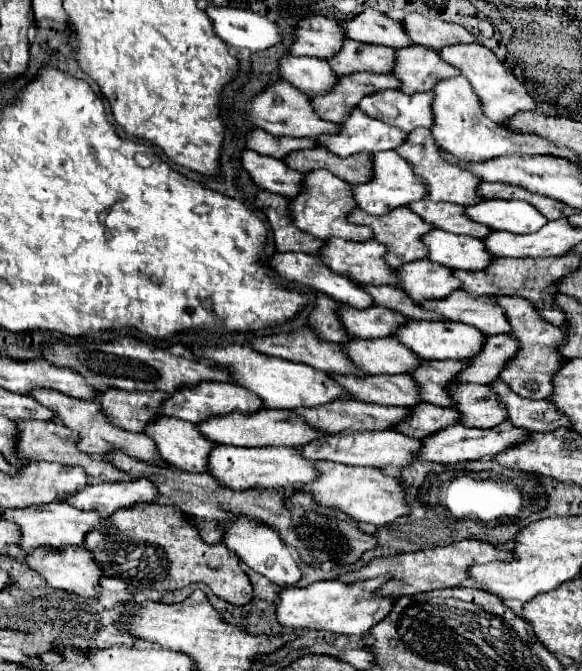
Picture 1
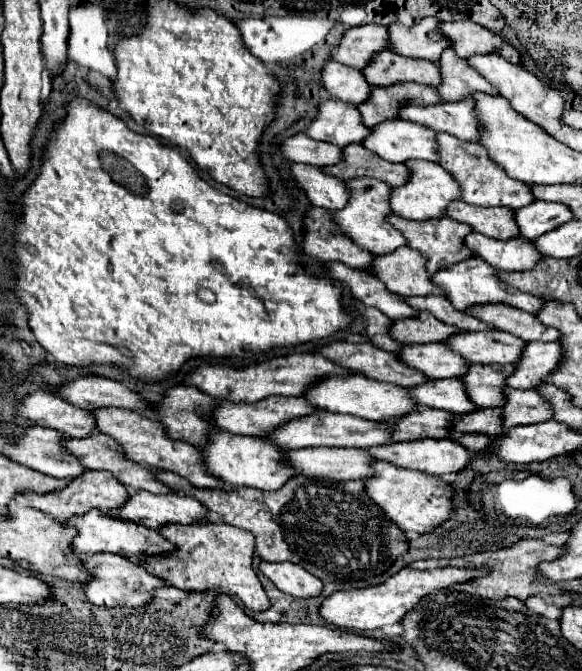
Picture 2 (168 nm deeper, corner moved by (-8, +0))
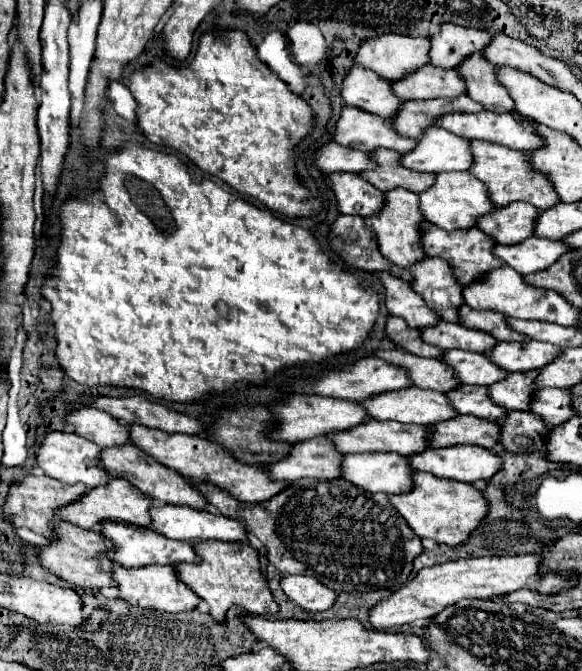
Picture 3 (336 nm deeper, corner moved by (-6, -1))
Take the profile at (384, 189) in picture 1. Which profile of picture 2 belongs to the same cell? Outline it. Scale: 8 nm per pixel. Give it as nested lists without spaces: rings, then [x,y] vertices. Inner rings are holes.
[[[407,161],[405,165],[411,169],[411,177],[403,187],[393,189],[393,193],[391,193],[393,213],[397,213],[399,217],[405,217],[405,219],[415,219],[415,221],[445,217],[445,207],[449,207],[451,201],[461,197],[459,183],[439,163]]]

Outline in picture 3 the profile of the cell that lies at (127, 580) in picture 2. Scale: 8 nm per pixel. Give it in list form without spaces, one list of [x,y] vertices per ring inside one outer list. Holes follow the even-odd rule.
[[[113,562],[113,580],[117,582],[117,598],[131,606],[153,608],[161,612],[183,612],[199,604],[199,596],[191,592],[183,582],[177,580],[171,566],[143,566],[143,568],[123,568]]]

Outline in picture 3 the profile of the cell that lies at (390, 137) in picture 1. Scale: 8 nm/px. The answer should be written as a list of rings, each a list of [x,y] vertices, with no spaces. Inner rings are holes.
[[[429,126],[417,140],[415,148],[399,154],[401,164],[419,172],[451,172],[471,166],[469,140],[453,136],[443,128]]]

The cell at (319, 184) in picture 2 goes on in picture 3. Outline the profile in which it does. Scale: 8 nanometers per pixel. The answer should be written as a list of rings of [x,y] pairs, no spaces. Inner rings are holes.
[[[333,172],[333,174],[323,174],[323,178],[327,186],[333,190],[337,198],[337,210],[341,214],[371,216],[383,204],[383,192],[375,190],[357,174]]]

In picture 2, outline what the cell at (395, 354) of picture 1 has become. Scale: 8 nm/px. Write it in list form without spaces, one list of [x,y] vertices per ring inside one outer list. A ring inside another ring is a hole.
[[[425,343],[425,345],[405,345],[399,353],[401,361],[409,367],[423,371],[431,379],[447,379],[465,375],[469,361],[461,359],[455,351],[449,351],[445,343]]]

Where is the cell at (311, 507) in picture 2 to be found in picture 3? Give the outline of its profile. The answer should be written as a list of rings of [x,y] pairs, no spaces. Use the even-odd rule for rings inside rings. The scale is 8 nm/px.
[[[303,478],[289,484],[271,500],[257,502],[257,504],[239,502],[225,490],[211,484],[193,482],[193,486],[205,496],[211,508],[217,508],[227,518],[243,520],[247,532],[255,534],[263,542],[263,546],[267,548],[269,562],[279,572],[313,576],[335,592],[371,592],[381,588],[397,590],[399,586],[405,584],[415,556],[423,552],[421,540],[417,538],[415,532],[411,532],[407,522],[389,504],[387,494],[367,492],[343,478],[335,478],[335,480]]]

